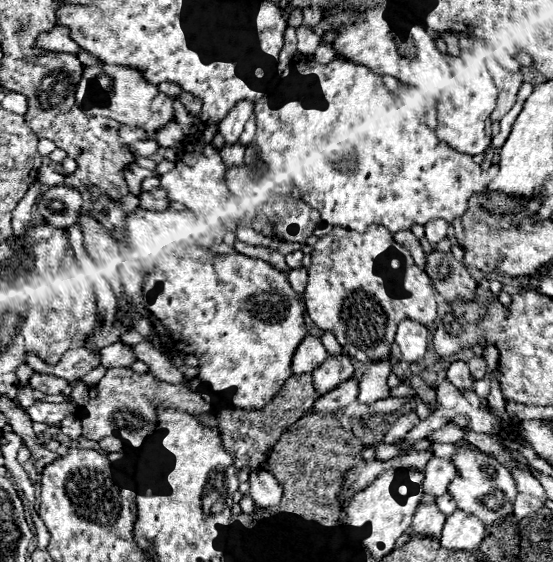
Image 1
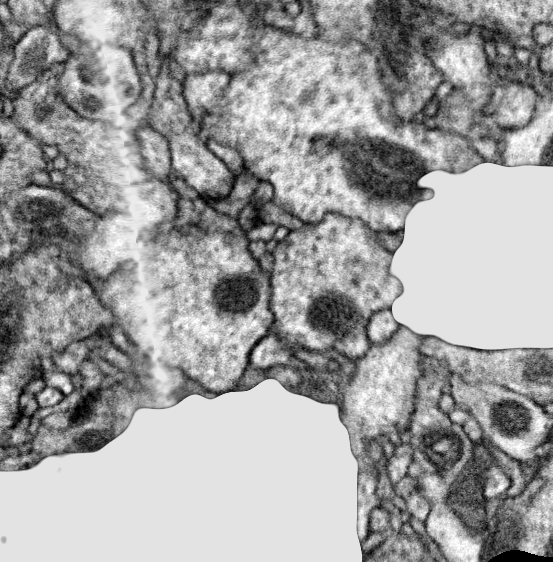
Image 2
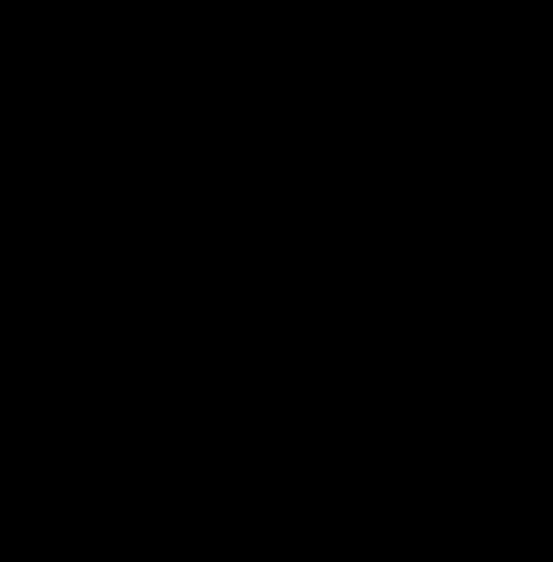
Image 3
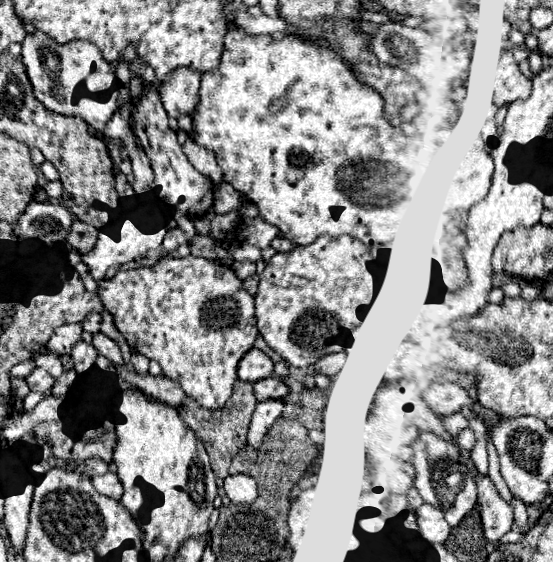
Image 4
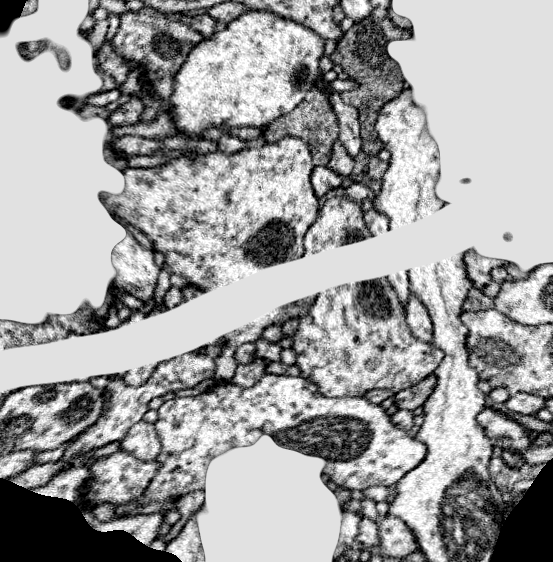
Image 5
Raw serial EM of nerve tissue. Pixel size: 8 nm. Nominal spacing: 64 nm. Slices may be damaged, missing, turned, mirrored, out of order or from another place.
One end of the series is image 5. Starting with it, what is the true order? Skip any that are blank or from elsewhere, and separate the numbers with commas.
5, 2, 4, 1

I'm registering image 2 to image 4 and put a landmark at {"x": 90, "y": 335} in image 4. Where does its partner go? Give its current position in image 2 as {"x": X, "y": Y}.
{"x": 102, "y": 350}

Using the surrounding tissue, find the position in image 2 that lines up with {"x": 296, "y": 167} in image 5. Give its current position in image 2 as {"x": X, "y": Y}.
{"x": 227, "y": 360}

